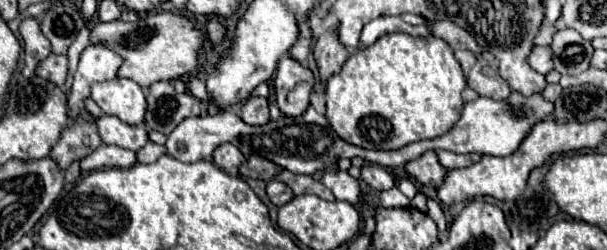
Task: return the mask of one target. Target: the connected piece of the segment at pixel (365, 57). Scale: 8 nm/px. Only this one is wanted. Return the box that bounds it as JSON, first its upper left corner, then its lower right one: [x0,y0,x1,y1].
[326,32,466,150]

